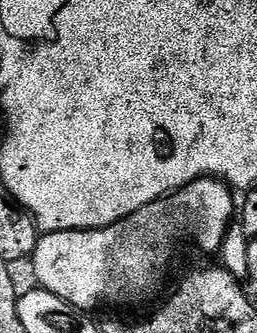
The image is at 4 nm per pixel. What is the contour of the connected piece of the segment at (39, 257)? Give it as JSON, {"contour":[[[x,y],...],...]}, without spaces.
{"contour":[[[205,178],[195,180],[193,184],[188,184],[185,188],[180,188],[177,192],[171,193],[167,199],[155,200],[146,206],[142,206],[142,210],[138,210],[134,215],[126,217],[118,224],[112,224],[108,228],[93,228],[82,232],[46,232],[40,237],[36,248],[32,251],[30,257],[30,265],[32,264],[32,272],[36,275],[35,282],[41,289],[49,291],[50,294],[57,295],[58,298],[64,299],[70,306],[77,308],[81,313],[92,314],[95,308],[100,308],[103,304],[140,304],[143,300],[148,300],[160,288],[160,271],[167,266],[172,260],[172,251],[179,246],[183,240],[189,240],[192,244],[197,244],[204,252],[219,253],[223,246],[223,240],[227,236],[228,229],[234,224],[234,217],[238,212],[238,200],[235,200],[233,189],[224,181],[215,178]]]}

